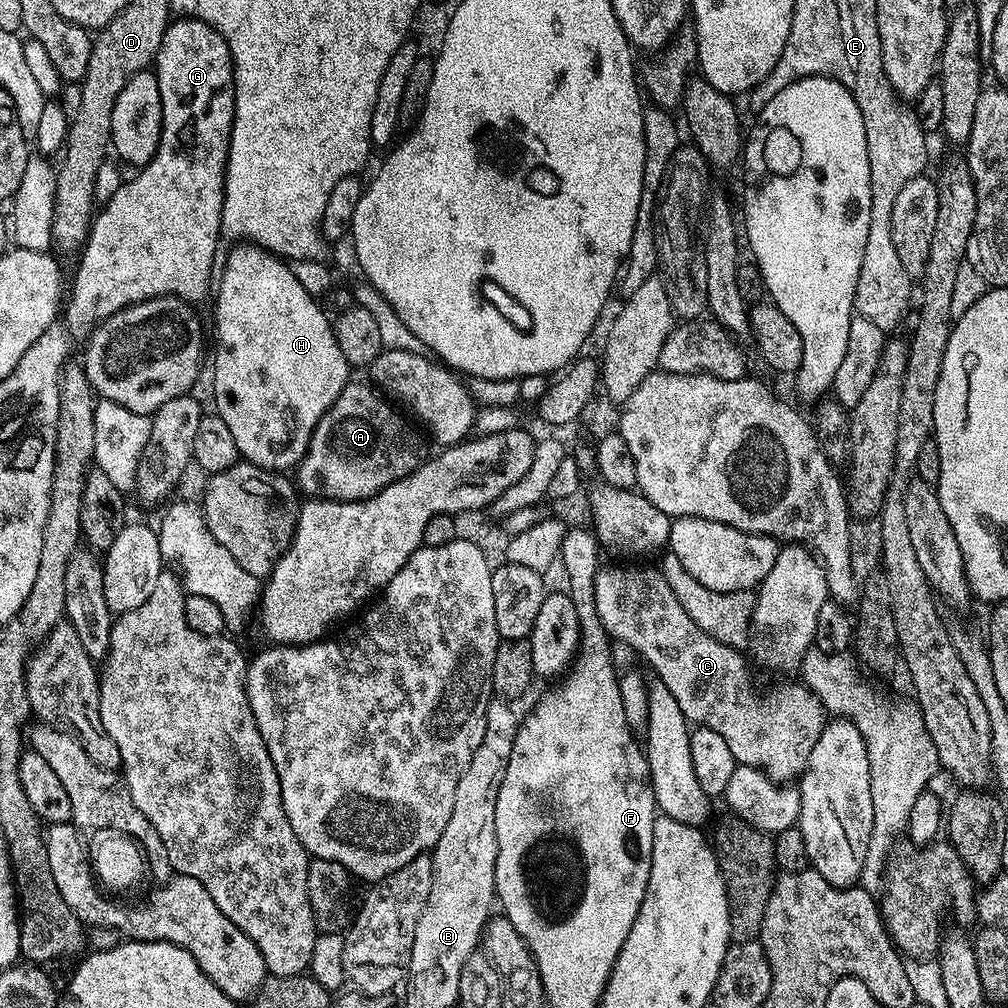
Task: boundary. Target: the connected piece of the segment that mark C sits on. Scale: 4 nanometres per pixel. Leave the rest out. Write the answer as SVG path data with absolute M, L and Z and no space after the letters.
M601 567L597 571L596 578L592 582L592 604L596 608L598 618L602 622L602 626L608 631L609 637L613 641L621 640L628 648L633 648L638 655L644 656L644 660L653 668L655 675L666 686L666 690L670 690L670 694L674 694L675 700L678 701L678 706L682 709L682 714L693 725L701 728L709 728L714 730L714 734L722 734L722 739L726 742L726 746L730 746L730 754L734 754L737 765L746 767L759 768L770 779L777 782L792 782L801 777L804 768L807 766L807 760L810 758L810 752L814 748L814 744L818 741L819 735L822 734L826 723L826 713L822 702L809 689L804 687L803 683L796 684L780 684L777 688L769 690L765 696L755 696L752 693L752 684L748 681L748 664L749 661L739 656L737 649L730 644L723 644L717 640L715 636L708 635L703 631L701 626L692 620L691 616L682 608L682 603L678 602L675 597L674 590L664 577L659 567L655 568L604 568Z

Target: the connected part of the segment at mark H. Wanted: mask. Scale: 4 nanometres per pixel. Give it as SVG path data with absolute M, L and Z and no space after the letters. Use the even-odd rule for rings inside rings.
M240 242L235 245L236 248L224 260L224 273L219 273L218 284L220 280L220 293L216 296L216 340L218 346L212 364L212 396L214 398L214 412L219 415L230 430L231 437L234 440L234 446L237 447L239 455L247 462L259 468L266 469L268 472L287 473L295 469L300 463L301 458L306 454L310 438L326 410L342 394L342 390L350 382L350 365L346 358L342 358L342 350L338 350L336 334L333 321L328 320L328 316L315 304L317 302L314 296L307 292L298 282L298 278L292 273L291 267L281 257L274 256L267 252L265 248L259 248L257 244L251 242Z

